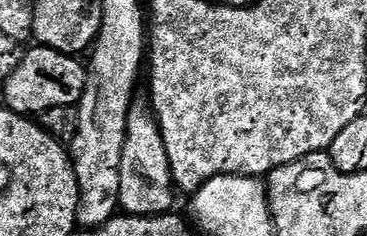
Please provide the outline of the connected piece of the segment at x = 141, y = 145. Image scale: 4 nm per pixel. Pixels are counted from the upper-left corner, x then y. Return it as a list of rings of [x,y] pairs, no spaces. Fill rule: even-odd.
[[[140,102],[128,112],[126,142],[122,146],[120,167],[120,208],[129,216],[158,216],[169,211],[172,204],[172,171],[164,139],[155,115]],[[145,108],[145,109],[144,109]]]

